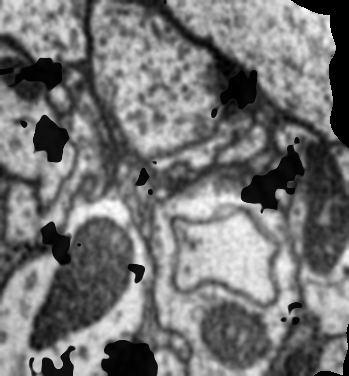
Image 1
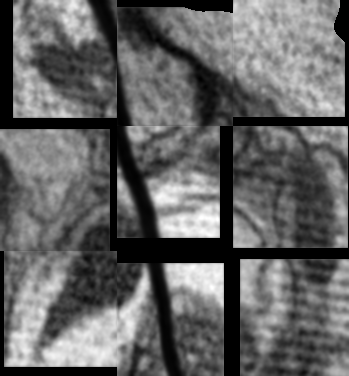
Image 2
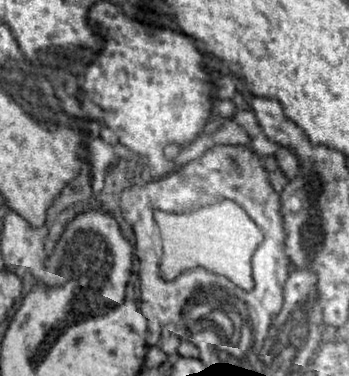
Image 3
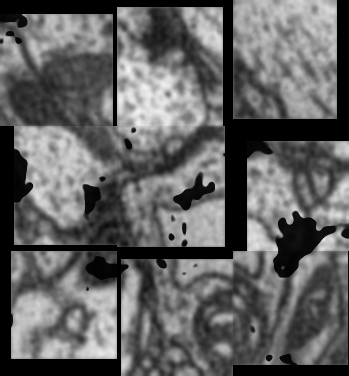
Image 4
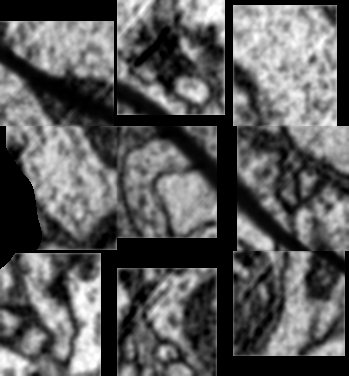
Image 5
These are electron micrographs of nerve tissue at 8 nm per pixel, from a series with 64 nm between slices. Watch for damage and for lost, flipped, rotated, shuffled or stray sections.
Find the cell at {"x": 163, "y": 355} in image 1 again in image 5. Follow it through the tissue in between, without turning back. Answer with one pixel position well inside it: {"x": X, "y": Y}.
{"x": 180, "y": 374}

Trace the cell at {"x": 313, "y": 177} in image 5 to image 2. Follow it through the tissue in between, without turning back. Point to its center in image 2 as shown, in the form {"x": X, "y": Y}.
{"x": 275, "y": 170}

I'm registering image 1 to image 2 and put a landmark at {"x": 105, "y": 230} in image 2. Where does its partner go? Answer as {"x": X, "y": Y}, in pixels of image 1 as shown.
{"x": 91, "y": 233}

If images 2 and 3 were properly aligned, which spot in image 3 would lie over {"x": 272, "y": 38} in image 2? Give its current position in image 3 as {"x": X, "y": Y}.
{"x": 278, "y": 40}

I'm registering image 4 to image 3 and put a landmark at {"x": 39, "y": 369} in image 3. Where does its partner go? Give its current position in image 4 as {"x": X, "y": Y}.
{"x": 37, "y": 348}

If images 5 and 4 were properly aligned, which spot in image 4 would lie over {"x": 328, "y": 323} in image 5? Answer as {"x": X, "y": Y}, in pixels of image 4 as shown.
{"x": 320, "y": 349}

